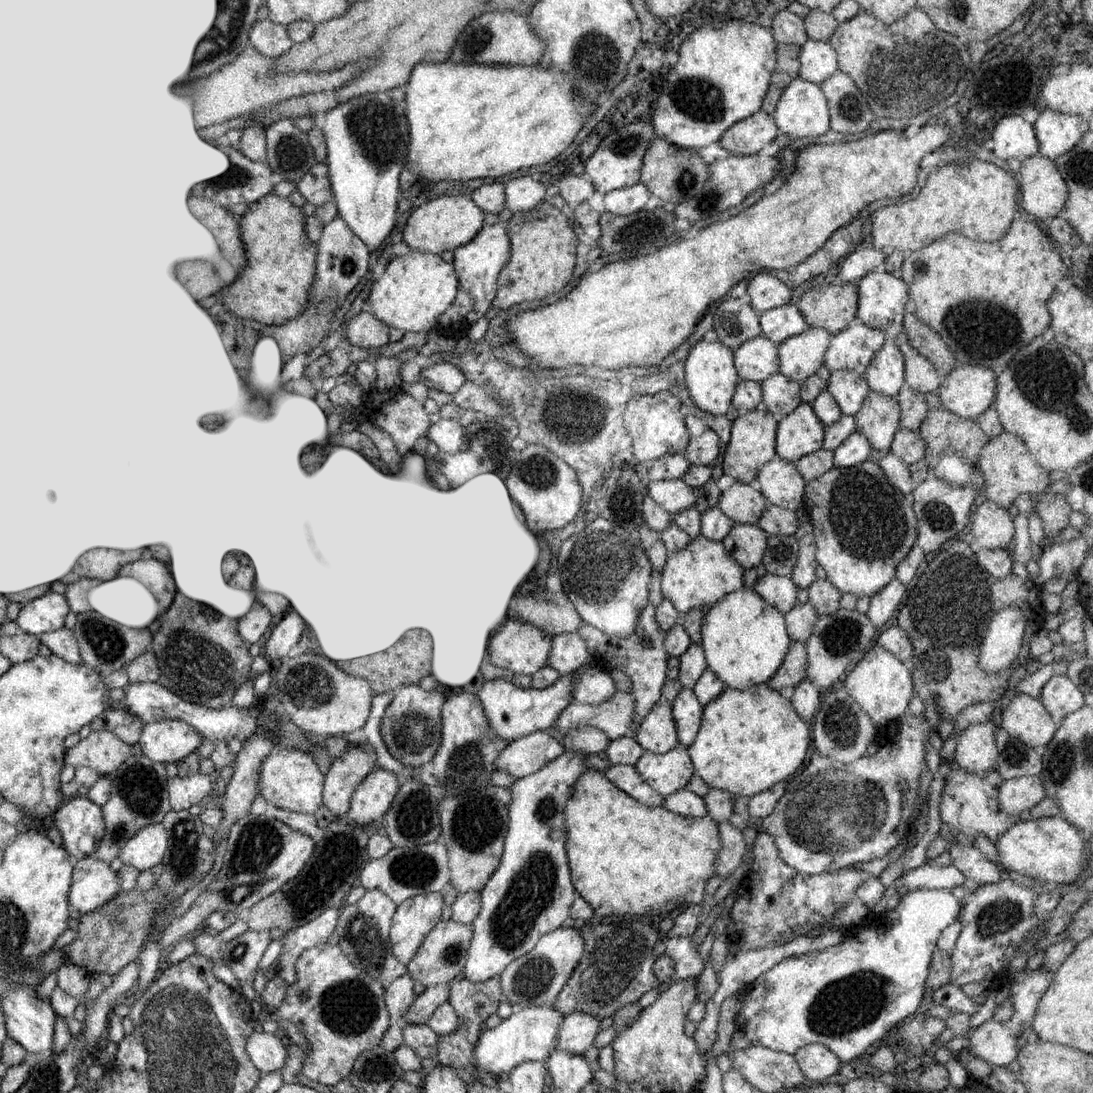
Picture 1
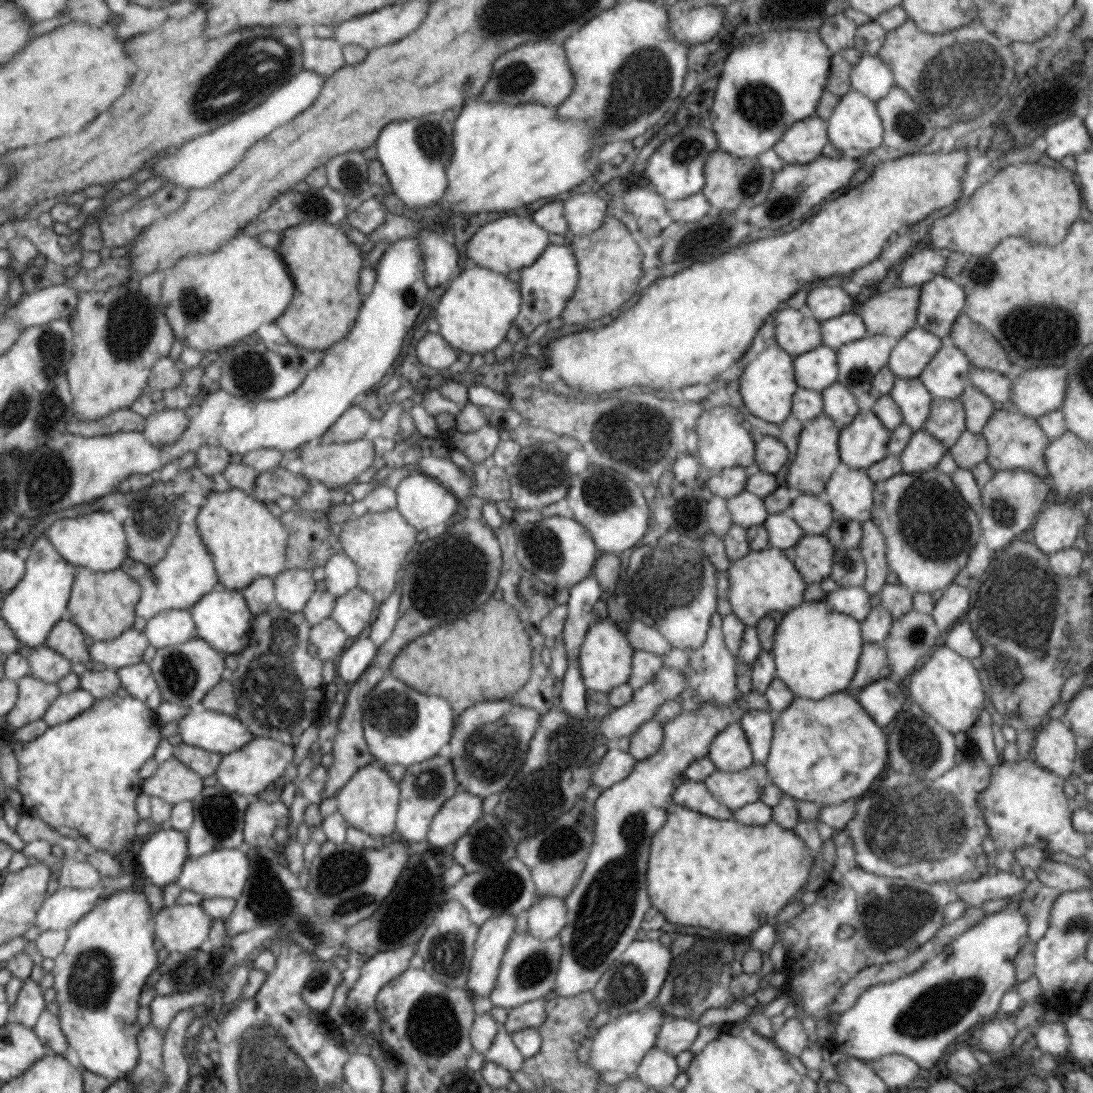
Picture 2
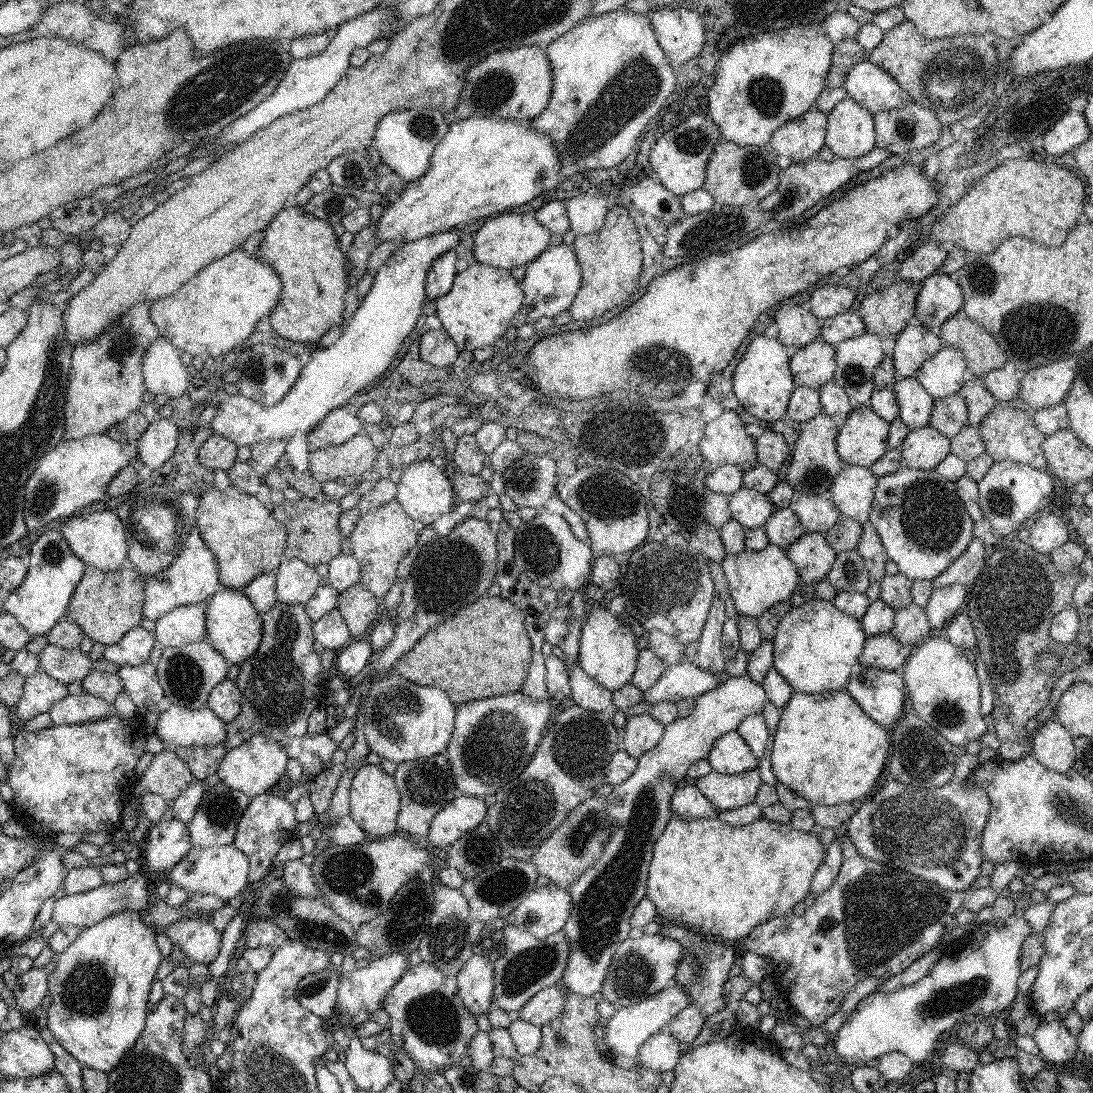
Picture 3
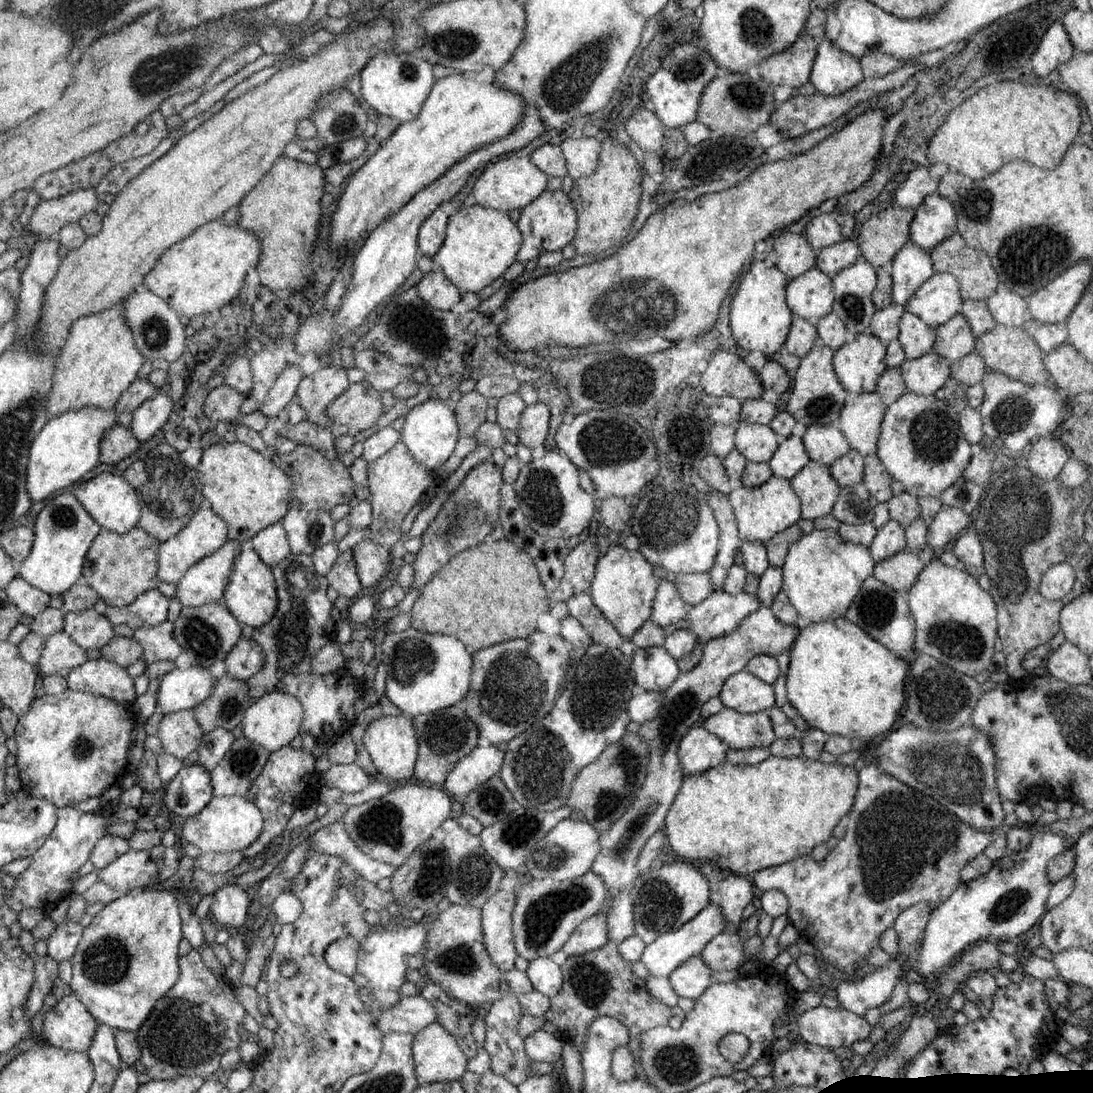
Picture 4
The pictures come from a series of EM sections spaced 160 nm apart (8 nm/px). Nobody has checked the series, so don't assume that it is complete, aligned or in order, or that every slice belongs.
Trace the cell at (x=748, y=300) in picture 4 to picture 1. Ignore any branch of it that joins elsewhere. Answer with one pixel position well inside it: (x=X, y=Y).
(x=711, y=378)

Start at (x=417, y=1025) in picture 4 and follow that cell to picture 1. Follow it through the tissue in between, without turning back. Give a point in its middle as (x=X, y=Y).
(x=269, y=1053)

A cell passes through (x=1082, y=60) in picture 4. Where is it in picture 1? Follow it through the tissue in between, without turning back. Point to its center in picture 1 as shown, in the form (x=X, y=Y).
(x=1044, y=195)

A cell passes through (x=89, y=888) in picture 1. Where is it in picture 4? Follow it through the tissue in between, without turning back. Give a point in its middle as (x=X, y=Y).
(x=231, y=906)

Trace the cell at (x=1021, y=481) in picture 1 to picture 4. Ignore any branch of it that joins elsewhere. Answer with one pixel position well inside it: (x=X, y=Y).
(x=1070, y=372)

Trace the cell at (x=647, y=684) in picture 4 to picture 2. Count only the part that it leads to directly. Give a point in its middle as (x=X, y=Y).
(x=645, y=741)

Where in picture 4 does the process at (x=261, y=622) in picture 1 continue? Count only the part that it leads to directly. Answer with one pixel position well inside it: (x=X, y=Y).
(x=343, y=576)

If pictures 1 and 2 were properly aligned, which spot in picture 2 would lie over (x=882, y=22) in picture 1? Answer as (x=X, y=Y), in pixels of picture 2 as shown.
(x=934, y=30)

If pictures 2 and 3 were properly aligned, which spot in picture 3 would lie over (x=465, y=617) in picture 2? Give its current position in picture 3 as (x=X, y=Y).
(x=465, y=617)

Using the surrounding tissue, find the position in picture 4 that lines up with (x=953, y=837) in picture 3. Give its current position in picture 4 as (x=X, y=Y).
(x=972, y=764)

